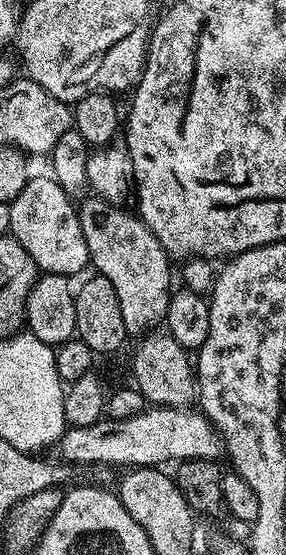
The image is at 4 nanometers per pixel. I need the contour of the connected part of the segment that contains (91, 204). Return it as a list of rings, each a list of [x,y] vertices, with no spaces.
[[[89,195],[85,202],[77,205],[79,223],[83,227],[83,239],[87,239],[87,251],[92,268],[98,274],[111,279],[115,295],[119,295],[119,311],[123,315],[123,327],[130,338],[141,339],[154,332],[164,322],[171,296],[169,289],[169,264],[171,258],[155,235],[145,226],[136,212],[127,213],[123,207],[109,204],[99,196]]]

